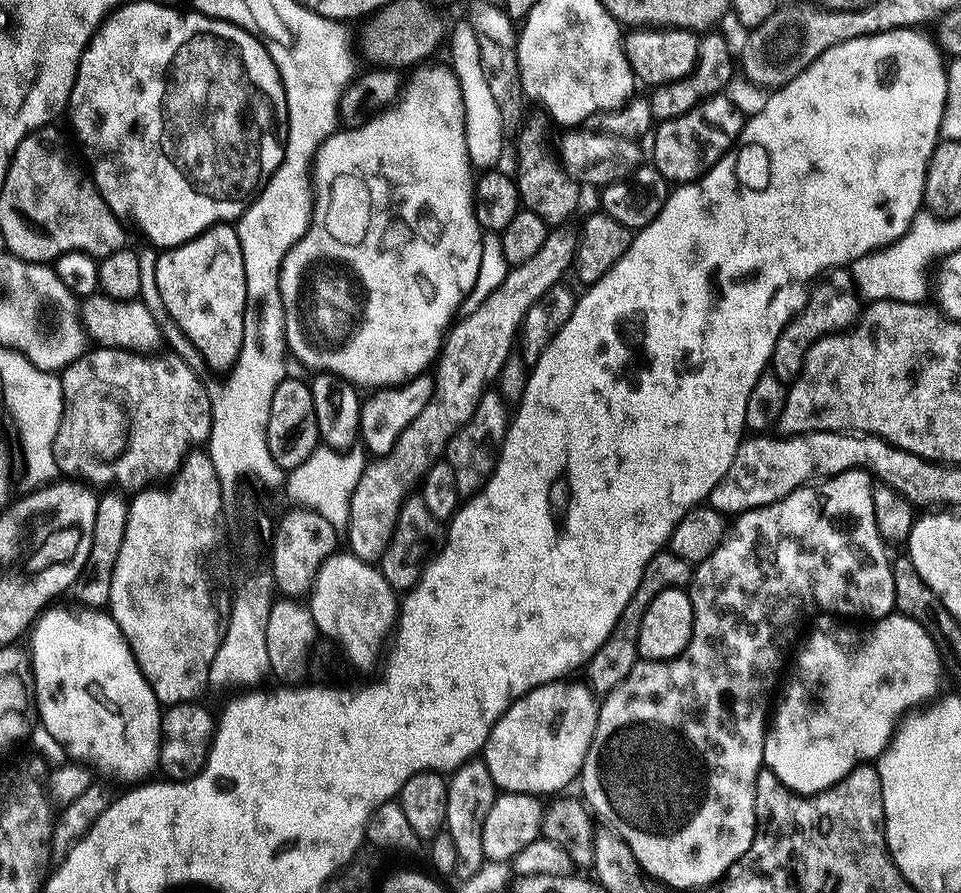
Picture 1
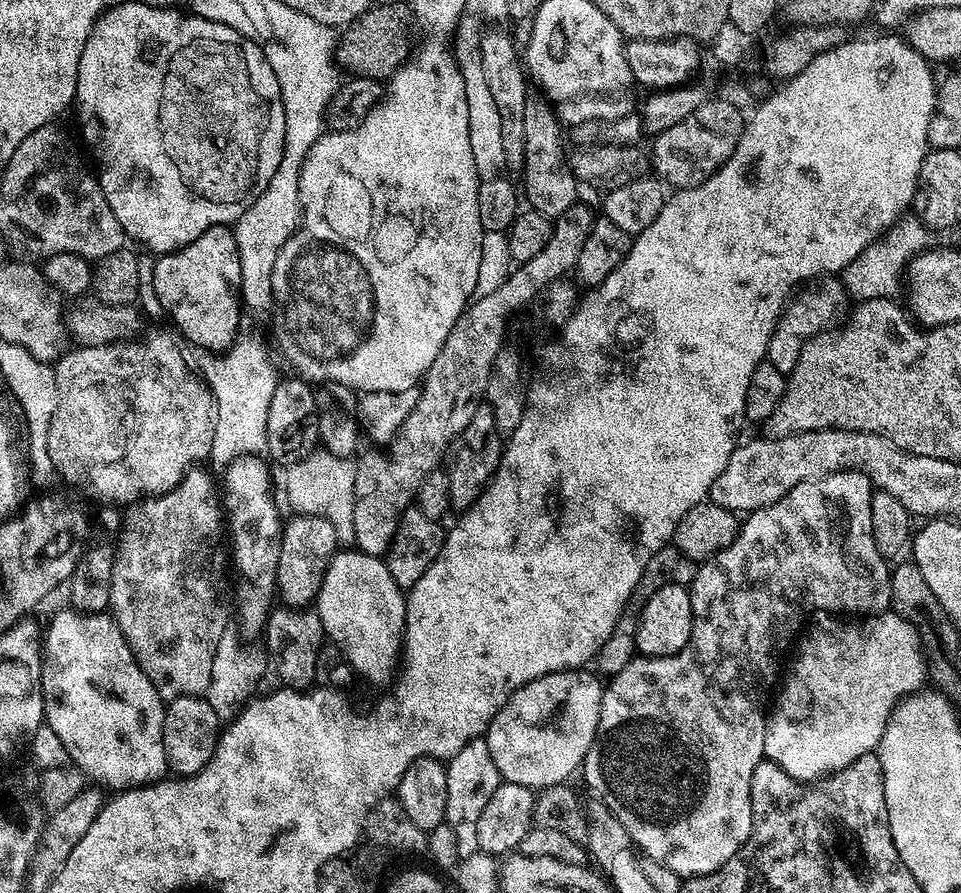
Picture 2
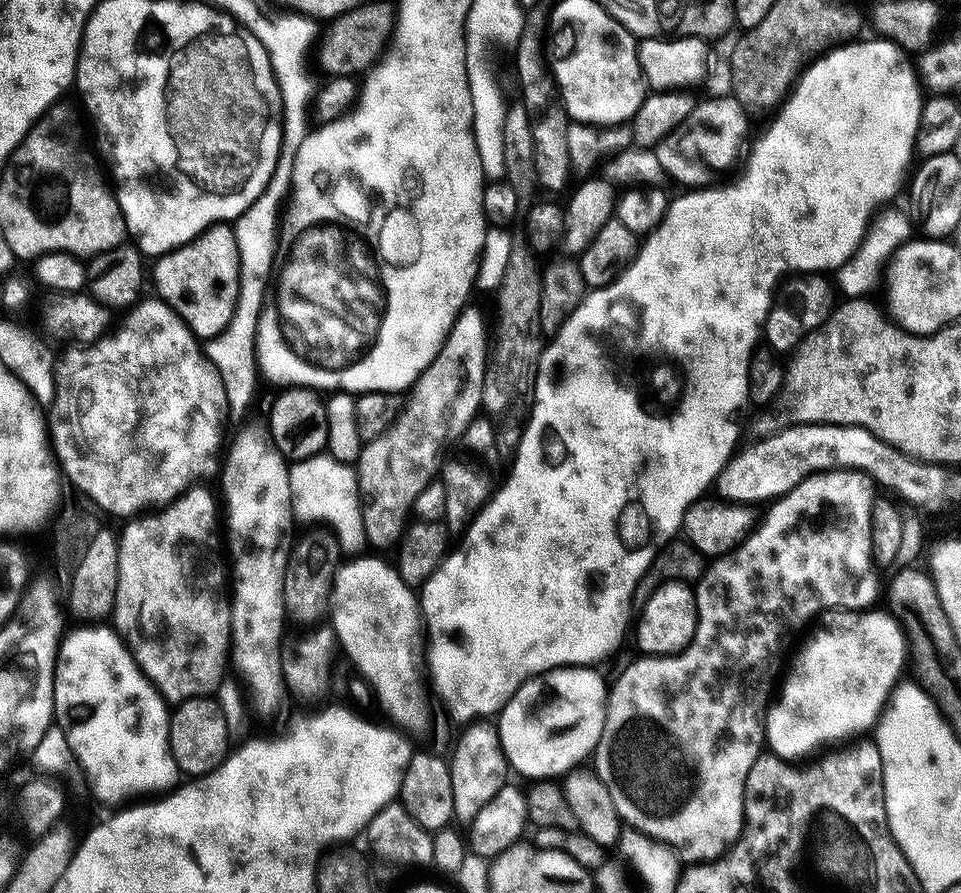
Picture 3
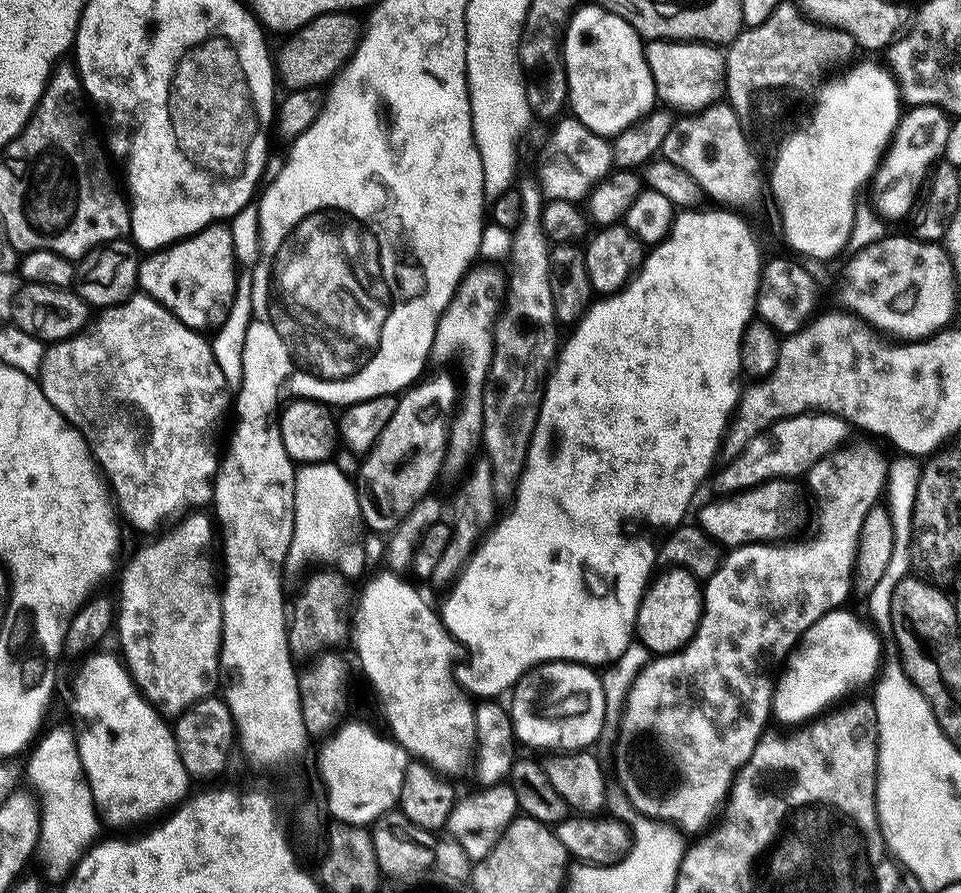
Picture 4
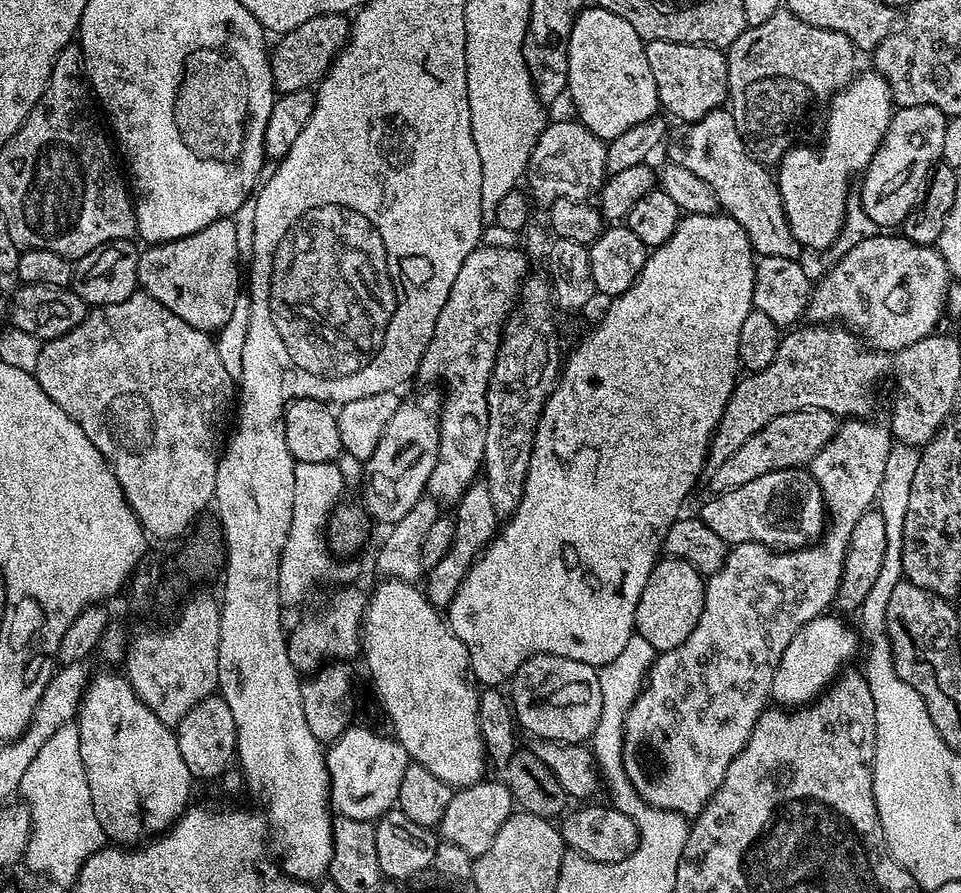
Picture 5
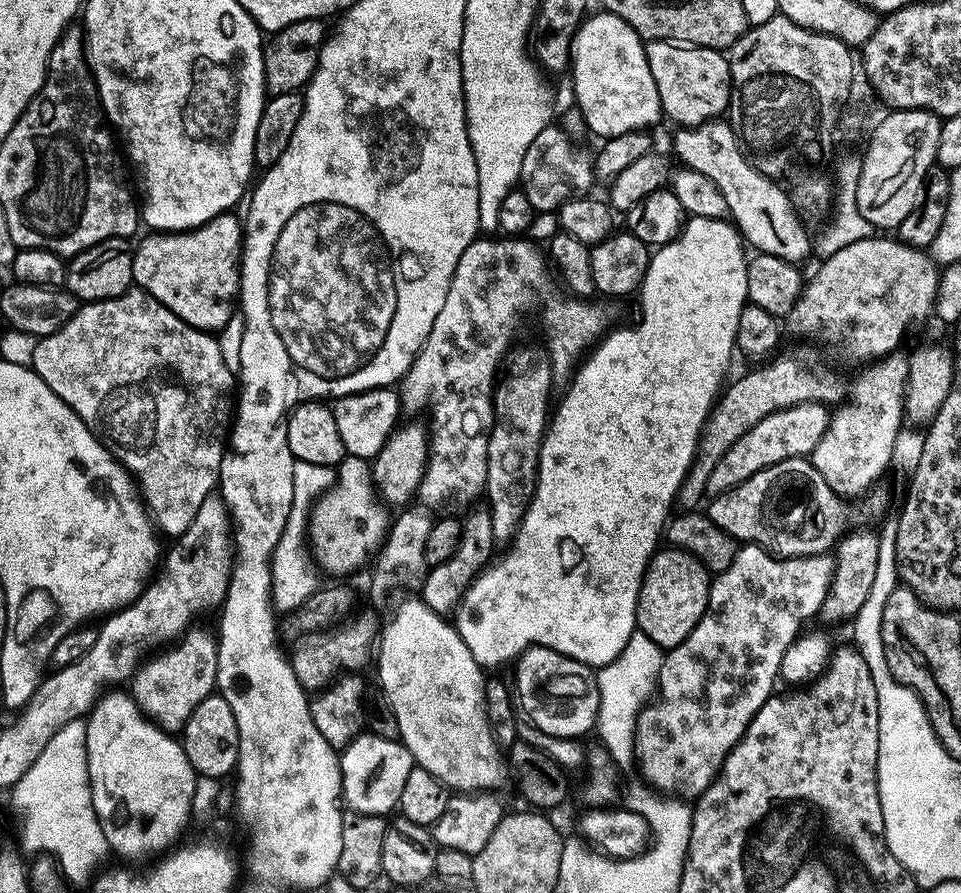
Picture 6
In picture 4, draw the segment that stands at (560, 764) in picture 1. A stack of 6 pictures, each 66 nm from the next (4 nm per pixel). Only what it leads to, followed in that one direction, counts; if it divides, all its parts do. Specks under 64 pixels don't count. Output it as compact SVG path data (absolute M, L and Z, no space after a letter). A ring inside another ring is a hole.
M551 660L549 664L539 664L532 668L511 689L512 733L521 745L528 748L552 748L557 753L579 752L593 747L592 743L600 736L604 728L604 712L609 711L604 697L604 687L597 669L586 664L577 664L574 660Z

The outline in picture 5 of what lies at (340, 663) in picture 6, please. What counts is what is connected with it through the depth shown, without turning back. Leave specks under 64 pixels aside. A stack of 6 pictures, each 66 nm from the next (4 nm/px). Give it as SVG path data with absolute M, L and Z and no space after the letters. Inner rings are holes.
M348 592L345 596L336 596L332 604L321 612L291 625L287 633L288 657L297 674L315 674L326 664L333 662L352 662L362 652L362 617L366 611L366 596L360 592Z

